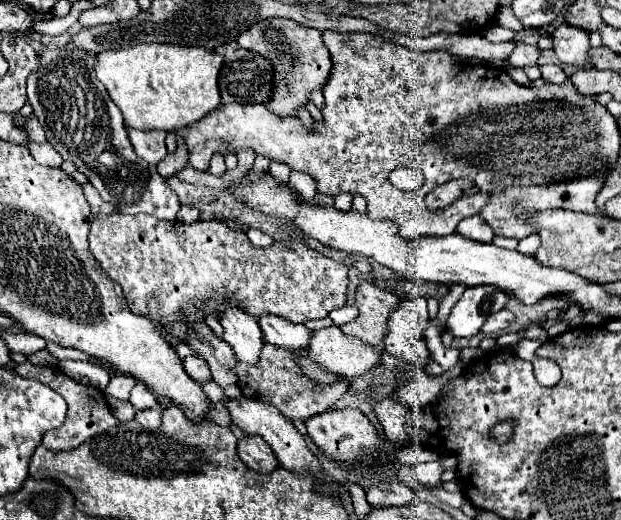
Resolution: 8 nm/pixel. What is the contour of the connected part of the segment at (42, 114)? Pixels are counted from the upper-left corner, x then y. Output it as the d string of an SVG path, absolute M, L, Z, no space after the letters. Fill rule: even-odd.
M48 46L38 56L40 56L40 68L28 76L26 88L34 116L38 118L38 122L46 132L46 142L62 156L62 160L74 162L76 168L82 174L86 174L88 180L96 186L100 196L106 202L114 204L120 212L132 216L152 214L160 220L176 220L176 214L180 210L178 196L172 188L168 190L168 182L156 172L156 166L140 158L136 160L120 110L116 108L116 104L112 104L104 84L96 80L94 74L96 56L92 56L92 52L80 52L80 48L58 48L58 46Z

